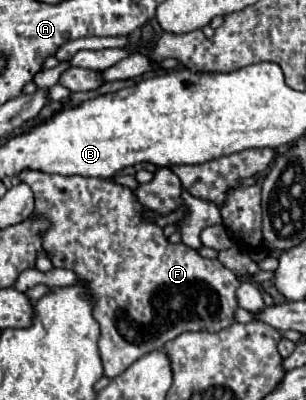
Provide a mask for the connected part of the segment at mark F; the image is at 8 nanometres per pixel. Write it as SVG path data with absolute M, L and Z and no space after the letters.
M23 171L19 177L35 193L35 211L31 219L45 217L51 221L51 227L43 235L43 249L53 267L73 269L95 299L93 315L101 325L99 353L105 377L113 379L121 375L133 361L149 351L163 349L165 343L173 341L173 337L179 337L183 331L205 329L215 333L235 323L235 313L239 309L235 293L241 285L237 275L219 263L219 259L201 257L183 243L169 243L161 227L141 219L143 207L129 187L115 185L109 179L61 177L41 171Z

